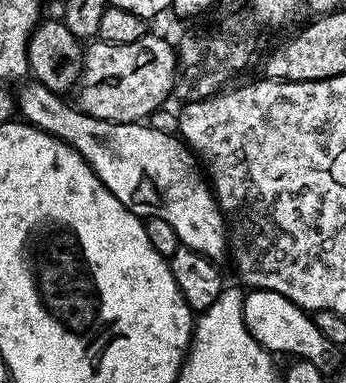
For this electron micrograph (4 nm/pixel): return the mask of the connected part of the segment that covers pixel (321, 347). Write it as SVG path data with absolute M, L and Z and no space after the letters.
M265 289L251 290L244 299L244 322L250 335L254 335L256 342L269 353L293 353L293 358L312 361L321 367L327 366L330 344L326 335L315 326L311 316L299 305L286 299L286 295Z

